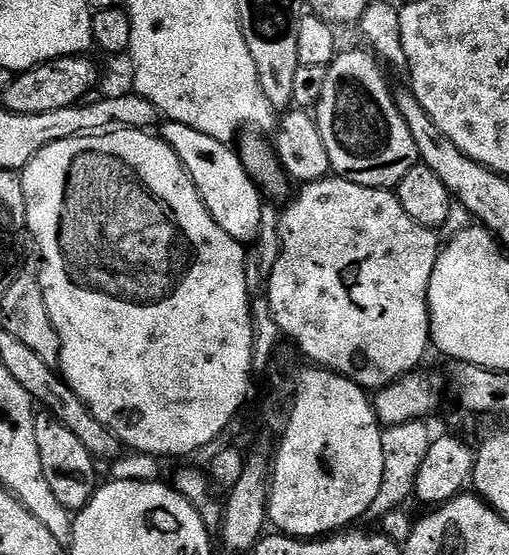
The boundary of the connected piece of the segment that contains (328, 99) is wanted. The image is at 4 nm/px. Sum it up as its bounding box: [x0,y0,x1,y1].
[315,50,421,190]

